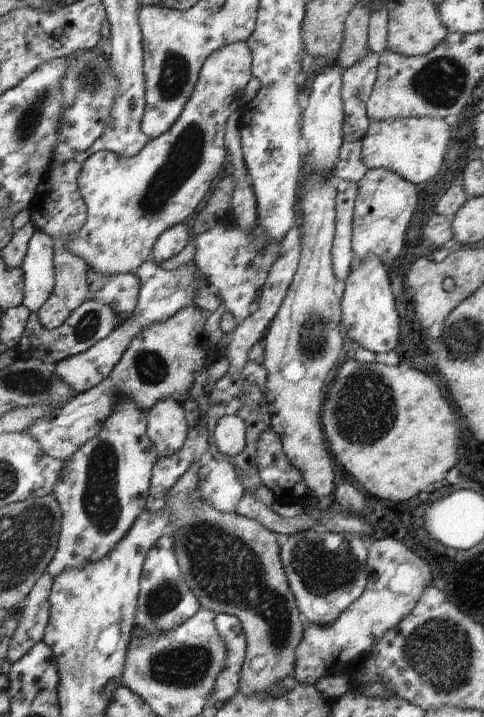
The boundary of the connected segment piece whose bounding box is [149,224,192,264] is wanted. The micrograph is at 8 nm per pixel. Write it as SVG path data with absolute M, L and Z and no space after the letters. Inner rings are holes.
M178 224L166 230L154 244L149 260L161 264L174 258L184 250L191 238L191 230L186 224Z

